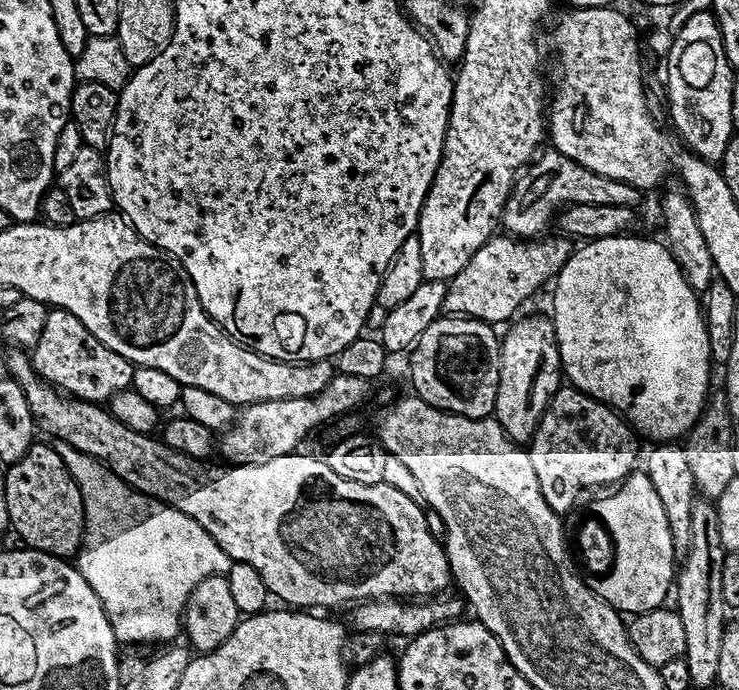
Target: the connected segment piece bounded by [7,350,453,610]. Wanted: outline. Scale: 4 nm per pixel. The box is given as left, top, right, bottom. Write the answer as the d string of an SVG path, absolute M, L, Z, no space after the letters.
M12 350L12 353L8 356L7 375L16 380L18 386L22 388L22 394L26 394L26 402L30 406L32 416L36 419L41 433L49 432L50 435L57 436L61 440L59 442L61 445L78 450L87 456L93 456L94 459L107 464L112 473L118 478L122 478L122 482L126 482L133 490L141 492L143 496L151 496L153 500L160 500L163 504L169 504L174 510L182 510L182 514L194 518L194 522L198 522L198 526L202 526L202 530L206 530L210 534L210 538L214 538L214 542L218 542L218 546L222 546L222 550L226 550L226 554L232 561L254 566L254 570L258 570L258 574L262 574L262 582L266 582L269 593L275 599L277 596L278 599L285 600L288 603L285 605L291 606L293 609L328 610L324 608L336 608L339 604L352 606L365 600L432 598L443 593L440 591L447 584L453 583L452 571L448 568L448 553L445 545L437 536L430 534L430 526L426 526L426 518L424 517L425 509L419 503L416 505L402 489L395 488L391 482L382 484L350 482L350 478L342 478L339 474L334 474L334 470L330 470L327 459L320 457L319 460L316 456L300 456L299 451L294 451L289 456L282 458L270 458L270 462L262 462L261 464L225 466L223 463L220 463L220 465L212 464L213 462L208 460L196 460L193 456L187 456L178 450L174 450L169 444L164 443L163 439L157 438L155 435L130 430L130 426L118 422L118 418L114 418L107 407L101 406L99 403L91 400L77 400L74 396L61 394L32 369L32 361L27 351Z

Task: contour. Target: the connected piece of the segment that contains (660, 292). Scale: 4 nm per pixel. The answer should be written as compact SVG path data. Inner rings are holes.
M632 235L611 236L581 243L564 264L559 275L556 276L554 280L556 293L552 296L550 319L556 326L556 345L560 348L560 367L571 387L577 388L579 392L585 392L586 395L600 400L609 408L619 412L641 437L643 437L642 435L653 436L653 441L656 442L676 442L696 425L696 420L710 400L708 383L711 382L712 371L714 371L714 365L710 358L710 338L706 334L704 313L698 294L686 282L686 278L676 259L672 257L667 243L661 242L659 239L657 239L658 241L643 240L640 236Z

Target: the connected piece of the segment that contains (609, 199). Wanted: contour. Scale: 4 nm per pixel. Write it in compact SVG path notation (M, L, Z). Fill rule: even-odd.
M555 150L541 151L527 168L517 175L512 192L504 207L502 224L512 236L517 238L543 237L549 230L548 223L569 204L609 204L635 209L642 196L641 189L614 178L605 178L586 170L578 162L566 158Z

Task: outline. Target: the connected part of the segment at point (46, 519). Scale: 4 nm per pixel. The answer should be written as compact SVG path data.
M34 442L18 462L6 468L6 507L10 509L11 531L21 536L23 543L51 556L72 558L79 553L84 538L84 503L82 490L70 474L59 451L48 444Z

